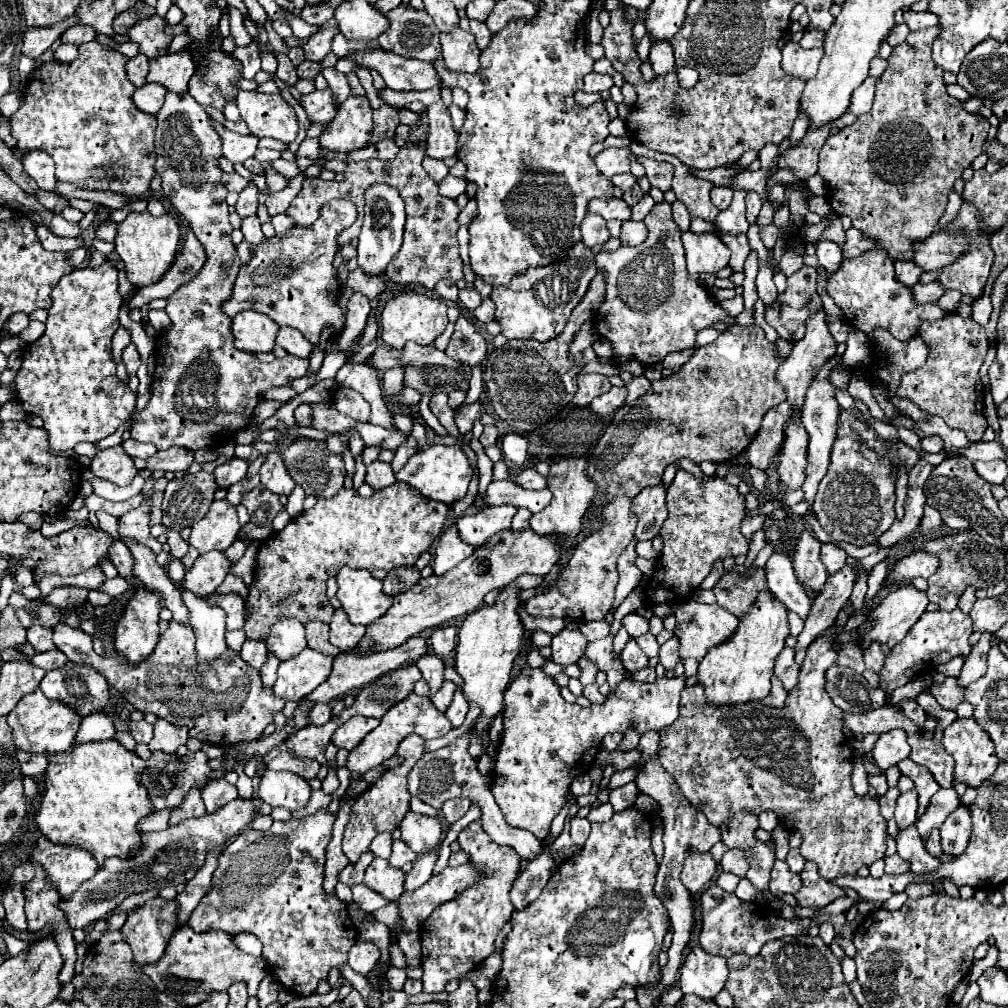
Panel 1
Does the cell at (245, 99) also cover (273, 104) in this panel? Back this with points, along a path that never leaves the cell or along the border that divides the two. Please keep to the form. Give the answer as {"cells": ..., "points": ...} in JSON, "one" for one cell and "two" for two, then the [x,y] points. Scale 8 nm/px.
{"cells":"one","points":[[259,107]]}

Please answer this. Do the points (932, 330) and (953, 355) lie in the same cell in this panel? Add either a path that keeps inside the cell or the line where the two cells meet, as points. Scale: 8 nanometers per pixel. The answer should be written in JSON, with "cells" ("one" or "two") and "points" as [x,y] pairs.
{"cells":"one","points":[[947,340]]}

